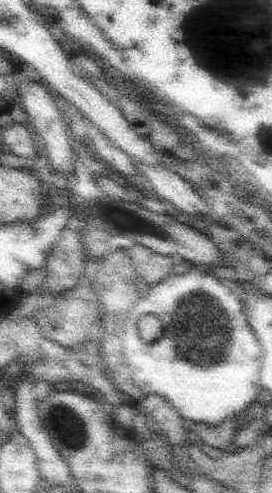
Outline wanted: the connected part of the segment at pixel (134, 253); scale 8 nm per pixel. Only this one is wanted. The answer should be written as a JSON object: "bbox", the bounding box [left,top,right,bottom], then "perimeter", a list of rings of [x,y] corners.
{"bbox":[128,244,172,286],"perimeter":[[[134,244],[128,248],[130,252],[130,258],[136,266],[136,272],[142,276],[142,280],[150,286],[156,286],[160,284],[164,278],[168,278],[170,274],[170,268],[172,268],[172,260],[170,256],[162,256],[162,254],[156,254],[152,252],[150,248],[146,246],[140,246],[140,244]]]}

